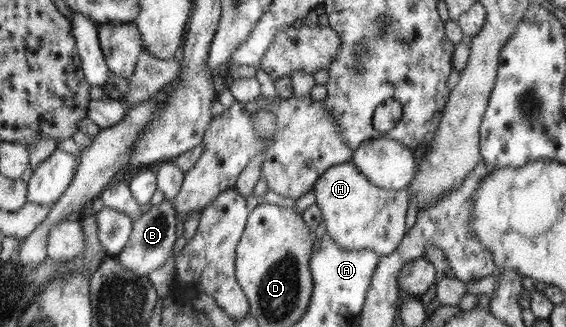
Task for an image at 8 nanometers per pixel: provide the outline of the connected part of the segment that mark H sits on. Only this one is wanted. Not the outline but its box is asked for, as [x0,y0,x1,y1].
[314,162,410,257]

